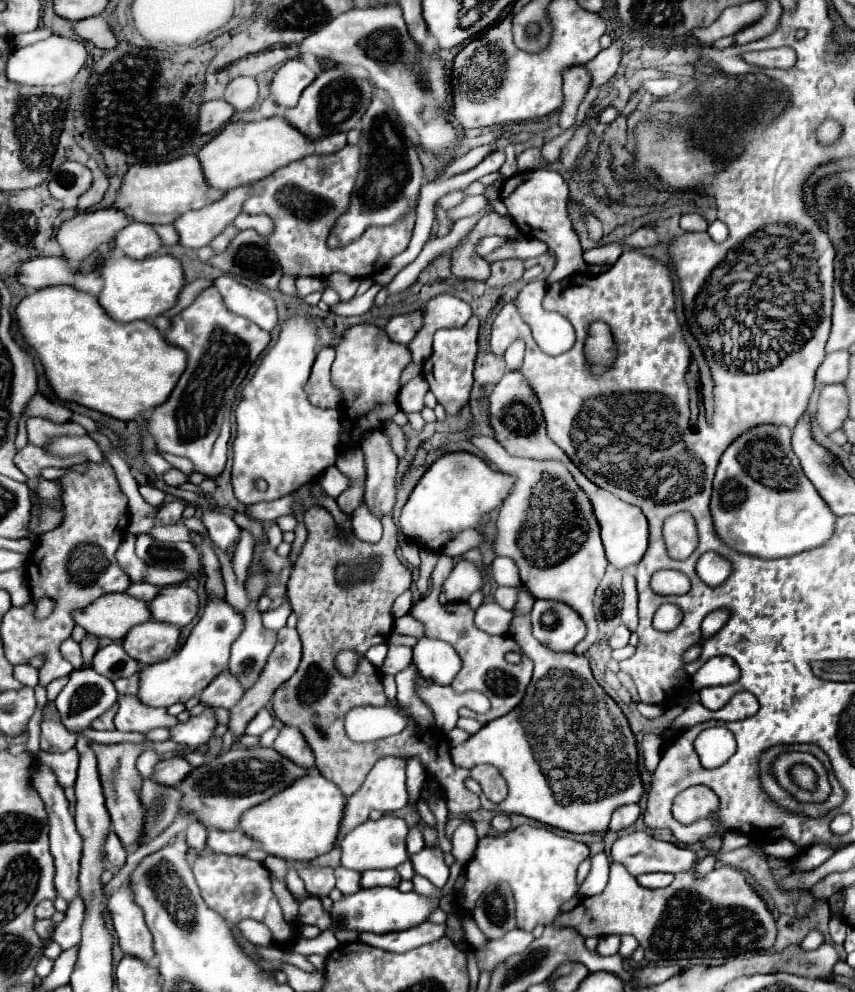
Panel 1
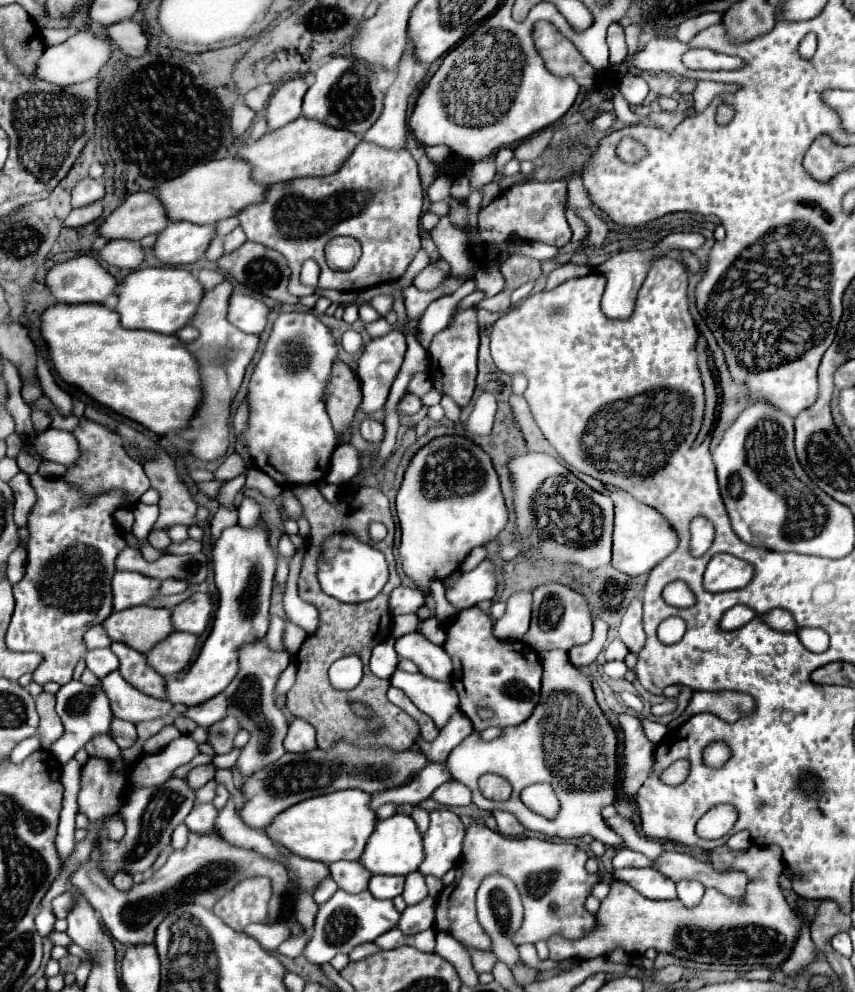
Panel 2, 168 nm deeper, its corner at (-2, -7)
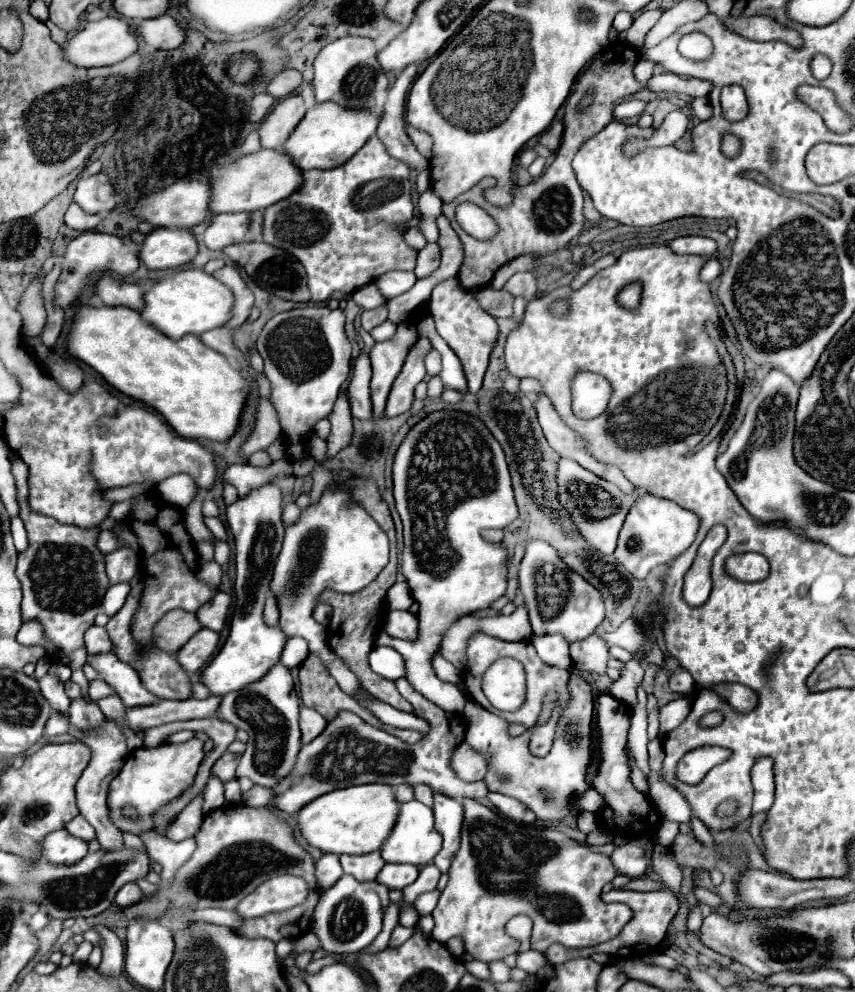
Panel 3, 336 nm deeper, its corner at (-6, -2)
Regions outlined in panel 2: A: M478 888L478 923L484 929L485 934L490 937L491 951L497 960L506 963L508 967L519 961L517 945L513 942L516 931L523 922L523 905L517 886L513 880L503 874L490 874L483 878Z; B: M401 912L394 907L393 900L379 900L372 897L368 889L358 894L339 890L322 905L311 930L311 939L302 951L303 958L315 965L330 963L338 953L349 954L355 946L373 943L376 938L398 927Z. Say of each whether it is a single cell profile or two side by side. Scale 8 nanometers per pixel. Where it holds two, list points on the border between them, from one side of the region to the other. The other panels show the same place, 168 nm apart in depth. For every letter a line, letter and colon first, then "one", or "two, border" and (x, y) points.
A: one
B: one

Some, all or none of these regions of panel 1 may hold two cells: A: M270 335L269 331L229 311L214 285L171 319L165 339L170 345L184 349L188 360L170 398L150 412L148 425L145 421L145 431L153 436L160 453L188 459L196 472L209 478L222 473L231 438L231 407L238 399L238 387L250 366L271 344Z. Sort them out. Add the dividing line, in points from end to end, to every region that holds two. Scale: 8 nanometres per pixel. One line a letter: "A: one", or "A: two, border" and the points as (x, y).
A: one

